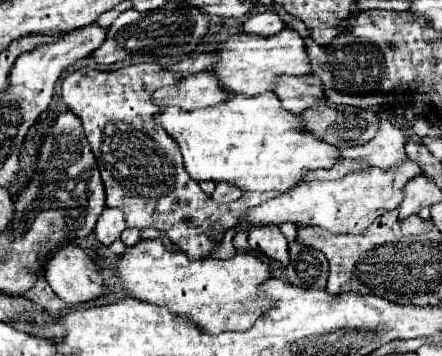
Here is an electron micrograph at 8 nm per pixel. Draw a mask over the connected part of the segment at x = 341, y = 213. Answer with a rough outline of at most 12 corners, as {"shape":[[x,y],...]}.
{"shape":[[406,158],[304,182],[244,224],[360,234],[398,208],[422,168]]}

